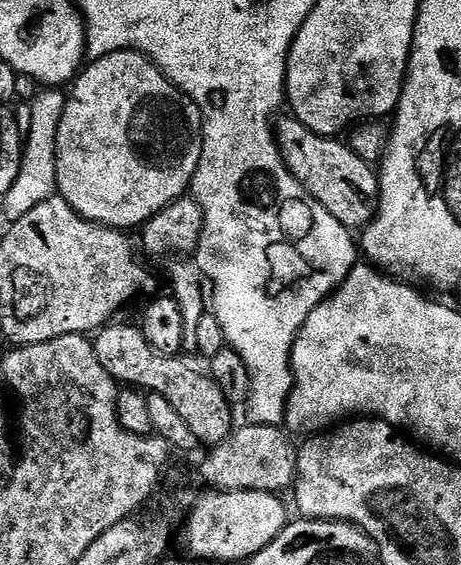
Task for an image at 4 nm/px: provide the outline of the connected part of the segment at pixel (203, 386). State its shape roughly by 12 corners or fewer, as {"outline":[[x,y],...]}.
{"outline":[[105,325],[100,366],[161,394],[199,445],[228,439],[224,390],[181,355],[165,356],[141,327]]}

